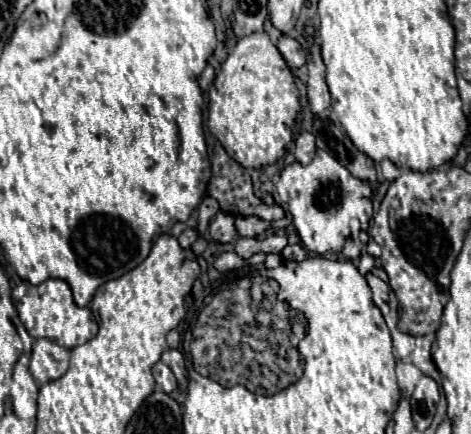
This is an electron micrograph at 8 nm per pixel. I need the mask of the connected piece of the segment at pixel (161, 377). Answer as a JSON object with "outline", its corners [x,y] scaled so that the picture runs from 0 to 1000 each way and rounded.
{"outline":[[[333,834],[333,839],[325,843],[325,866],[329,866],[333,889],[338,889],[346,903],[363,908],[363,903],[376,894],[376,876],[372,876],[363,848],[350,843],[346,834]]]}

